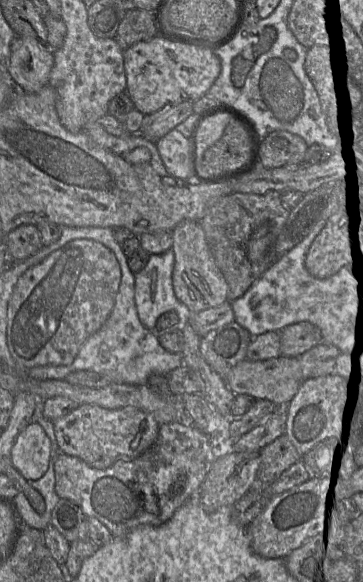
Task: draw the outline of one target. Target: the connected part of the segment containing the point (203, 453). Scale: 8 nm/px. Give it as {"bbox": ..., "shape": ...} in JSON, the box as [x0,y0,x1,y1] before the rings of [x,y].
{"bbox":[55,422,215,537],"shape":[[[172,422],[159,425],[153,446],[135,459],[121,459],[106,469],[95,469],[78,457],[62,453],[55,465],[55,491],[62,499],[77,504],[86,517],[97,518],[113,537],[122,536],[140,525],[160,526],[199,489],[215,458],[208,437],[193,425]]]}

